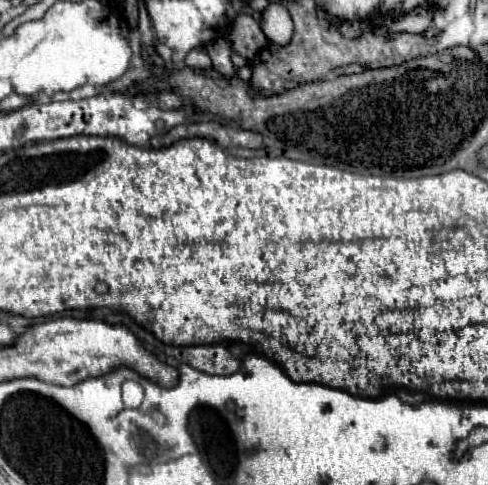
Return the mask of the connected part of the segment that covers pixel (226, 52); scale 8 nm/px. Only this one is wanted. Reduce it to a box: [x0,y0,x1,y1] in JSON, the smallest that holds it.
[207,38,235,78]

